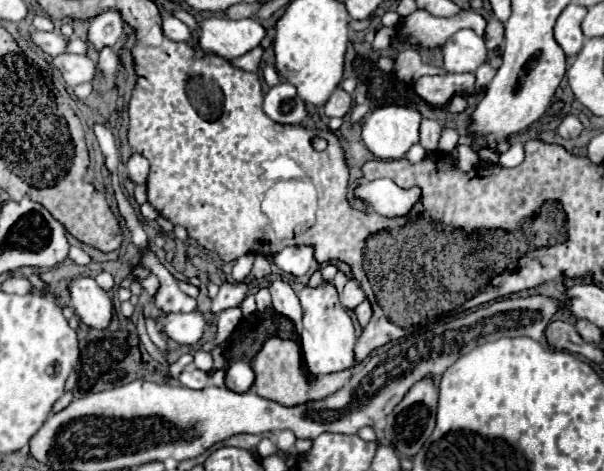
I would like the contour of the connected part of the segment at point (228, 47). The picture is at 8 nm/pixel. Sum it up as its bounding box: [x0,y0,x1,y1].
[198,16,266,60]

